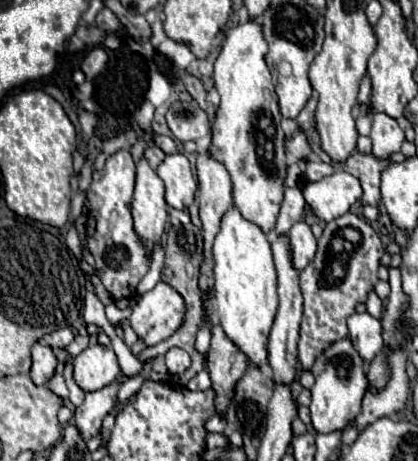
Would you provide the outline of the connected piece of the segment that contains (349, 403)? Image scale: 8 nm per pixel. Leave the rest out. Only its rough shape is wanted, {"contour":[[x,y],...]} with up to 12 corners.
{"contour":[[349,339],[311,369],[317,433],[349,427],[361,413],[367,377]]}

